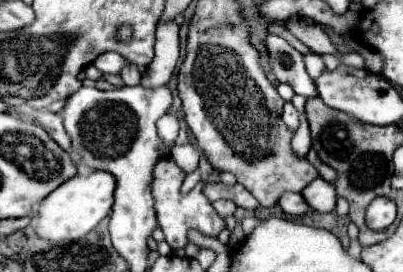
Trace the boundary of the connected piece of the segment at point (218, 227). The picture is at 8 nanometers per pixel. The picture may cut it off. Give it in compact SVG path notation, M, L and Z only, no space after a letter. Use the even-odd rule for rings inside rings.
M163 156L153 172L153 198L155 198L155 210L157 210L157 218L159 218L159 226L165 234L167 244L173 250L185 248L189 244L189 230L199 230L205 236L217 236L223 228L225 228L225 220L215 212L213 204L203 196L203 186L195 186L189 194L181 194L181 182L185 178L185 172L175 164L175 160L171 156Z

